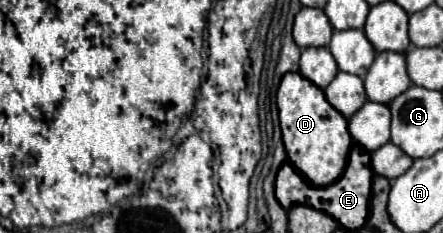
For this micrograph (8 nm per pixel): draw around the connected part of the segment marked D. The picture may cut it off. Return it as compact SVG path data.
M289 72L283 76L277 90L277 108L283 142L291 164L315 186L329 186L335 182L343 174L353 142L347 132L347 118L341 112L335 112L335 108L327 104L323 90L299 72Z

